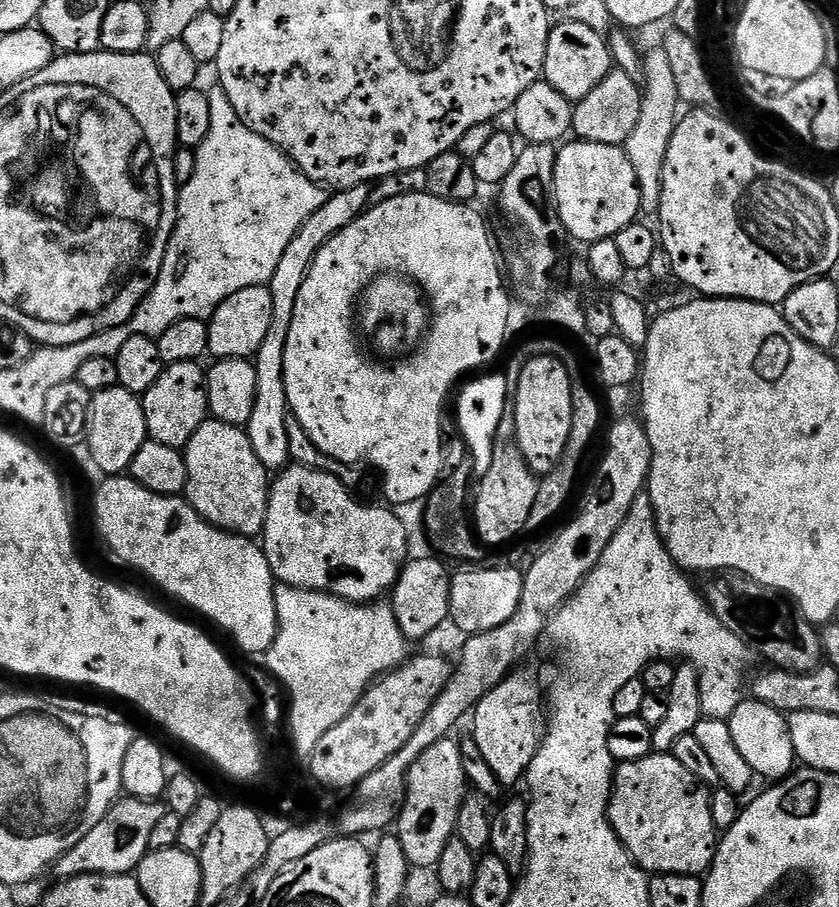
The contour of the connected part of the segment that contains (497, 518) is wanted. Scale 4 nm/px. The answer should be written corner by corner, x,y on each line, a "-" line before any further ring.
511,410
504,412
498,423
496,438
493,442
493,462
490,464
490,470
478,480
478,485
480,489
477,492
475,489
474,492
474,531
481,545
510,543
516,535
524,532
526,522
530,518
530,510
534,510
534,498
538,498
540,489
540,480
536,473
529,470
522,458
522,450
516,441
516,423

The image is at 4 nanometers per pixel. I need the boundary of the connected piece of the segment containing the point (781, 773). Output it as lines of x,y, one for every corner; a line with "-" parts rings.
751,698
741,699
740,704
728,716
730,734
734,738
734,746
746,758
750,770
764,782
779,782
792,775
798,761
794,742
790,738
788,716
774,710
774,706
766,706

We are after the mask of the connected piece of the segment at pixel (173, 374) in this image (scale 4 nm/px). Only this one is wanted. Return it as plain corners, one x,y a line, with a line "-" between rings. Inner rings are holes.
194,360
167,365
158,382
154,382
154,386
144,392
142,399
150,439
162,442
162,446
181,450
187,448
198,426
202,426
210,416
205,365

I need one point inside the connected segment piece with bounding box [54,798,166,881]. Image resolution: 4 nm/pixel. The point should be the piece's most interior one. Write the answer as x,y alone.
115,847

